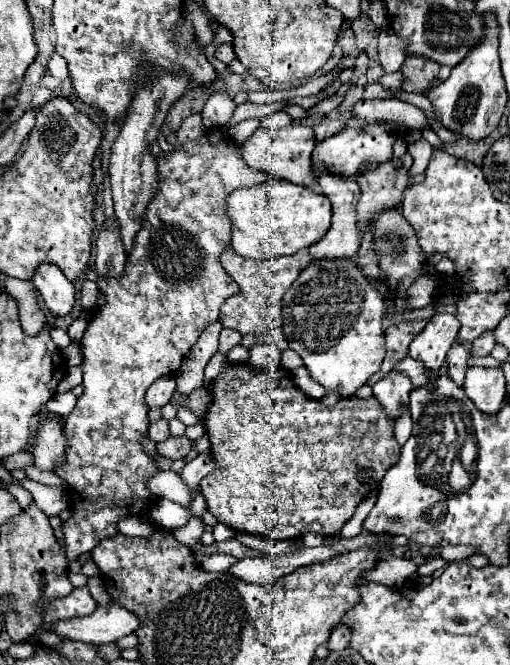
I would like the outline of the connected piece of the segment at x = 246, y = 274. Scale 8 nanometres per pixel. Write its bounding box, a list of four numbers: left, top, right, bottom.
[220,248,300,334]

